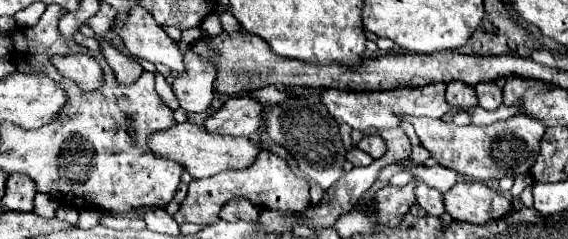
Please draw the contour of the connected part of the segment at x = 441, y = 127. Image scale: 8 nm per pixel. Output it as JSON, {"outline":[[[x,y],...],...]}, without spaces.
{"outline":[[[528,114],[486,126],[456,126],[434,118],[410,118],[410,122],[416,128],[422,146],[432,154],[432,158],[436,158],[440,166],[446,166],[474,180],[486,180],[494,170],[504,174],[528,172],[536,160],[536,154],[540,152],[540,138],[546,130],[542,122],[530,118]]]}

